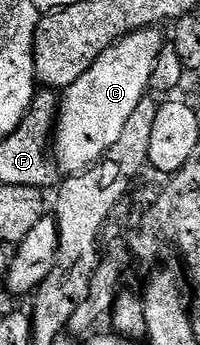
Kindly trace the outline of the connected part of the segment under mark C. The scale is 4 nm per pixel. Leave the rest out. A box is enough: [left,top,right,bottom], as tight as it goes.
[54,26,166,173]

